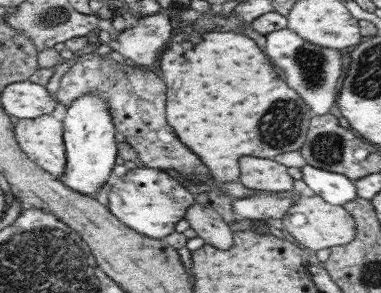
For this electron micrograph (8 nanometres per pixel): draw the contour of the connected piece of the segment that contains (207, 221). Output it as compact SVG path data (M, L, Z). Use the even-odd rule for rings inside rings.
M197 202L188 208L186 220L205 244L219 250L231 250L234 247L235 232L229 226L229 221L217 210Z

